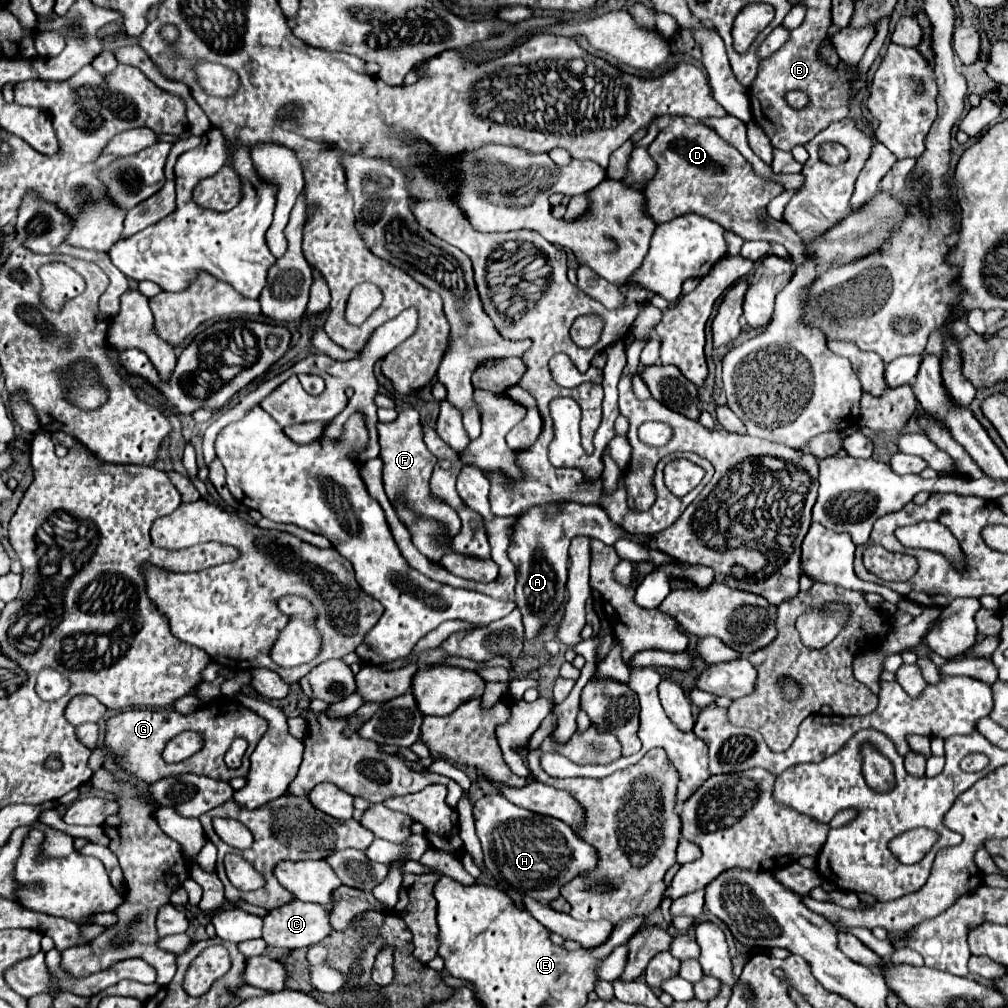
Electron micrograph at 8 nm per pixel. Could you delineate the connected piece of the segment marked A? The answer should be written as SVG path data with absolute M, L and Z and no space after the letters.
M562 501L562 505L538 505L518 515L514 521L514 533L510 537L508 553L510 561L514 561L516 567L516 607L522 613L528 641L536 637L538 629L564 601L568 577L568 545L576 535L588 535L608 545L614 545L614 541L622 535L636 543L652 541L652 535L624 533L610 521L604 509L598 509L598 505L578 505L576 501Z

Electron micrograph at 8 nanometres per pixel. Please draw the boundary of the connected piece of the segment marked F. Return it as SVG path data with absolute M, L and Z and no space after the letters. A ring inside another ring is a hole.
M410 407L400 411L394 423L378 423L378 435L380 435L380 459L384 461L382 477L384 477L384 489L388 499L402 495L414 507L416 513L442 521L450 529L450 535L454 537L460 529L460 517L450 505L446 505L440 497L434 497L430 493L430 475L438 459L426 449L418 411Z

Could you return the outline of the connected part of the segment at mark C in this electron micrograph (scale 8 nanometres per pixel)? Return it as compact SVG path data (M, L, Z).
M292 899L290 903L270 909L266 917L262 917L262 939L272 945L272 947L282 947L282 949L296 949L296 947L308 947L312 943L322 941L326 935L332 933L330 921L328 921L328 911L324 905L318 903L302 903L298 899Z

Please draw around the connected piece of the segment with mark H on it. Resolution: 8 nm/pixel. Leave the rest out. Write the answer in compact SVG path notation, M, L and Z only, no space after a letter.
M484 795L476 801L474 821L486 869L496 879L498 887L508 893L520 893L540 903L550 903L554 897L560 897L562 885L598 867L596 849L582 841L572 829L554 817L544 817L512 805L502 795Z

